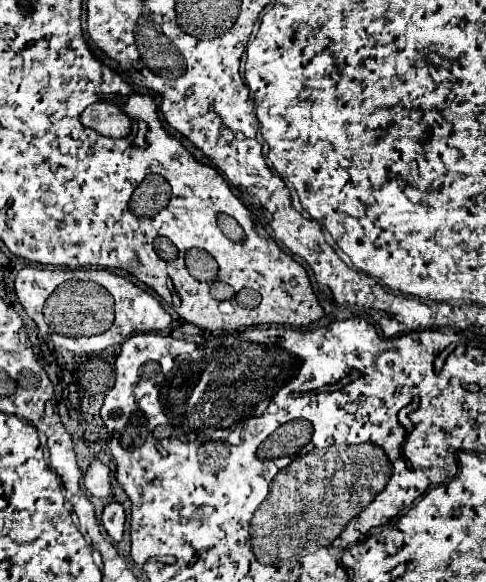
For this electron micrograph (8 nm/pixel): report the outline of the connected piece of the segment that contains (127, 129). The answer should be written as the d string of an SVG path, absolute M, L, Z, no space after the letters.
M96 101L84 109L80 121L104 137L128 137L132 133L132 119L120 105L110 101Z

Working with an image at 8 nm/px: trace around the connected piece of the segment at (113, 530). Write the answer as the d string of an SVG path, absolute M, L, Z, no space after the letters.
M110 503L104 507L102 513L102 525L106 529L106 533L114 539L114 541L122 541L122 533L124 533L124 509L120 503Z

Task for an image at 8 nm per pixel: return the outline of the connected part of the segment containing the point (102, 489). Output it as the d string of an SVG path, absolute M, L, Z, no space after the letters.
M94 461L84 475L84 487L94 497L112 497L112 485L110 485L110 469L108 465Z

